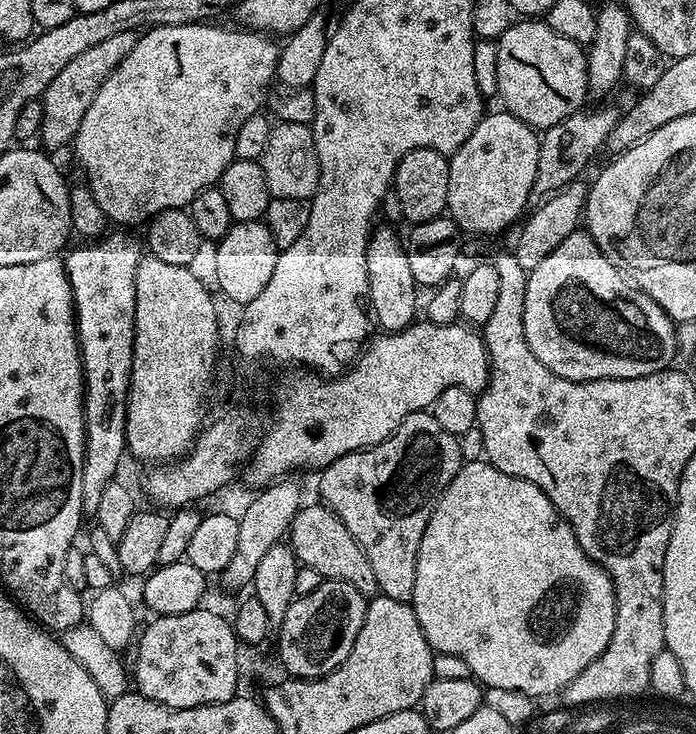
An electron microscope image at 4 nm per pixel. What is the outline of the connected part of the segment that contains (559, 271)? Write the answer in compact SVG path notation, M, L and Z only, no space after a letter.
M587 230L572 232L554 254L542 258L542 262L529 271L524 333L530 350L534 350L534 358L567 380L642 378L671 369L672 359L678 356L677 321L670 319L654 298L641 292L619 268L612 265Z

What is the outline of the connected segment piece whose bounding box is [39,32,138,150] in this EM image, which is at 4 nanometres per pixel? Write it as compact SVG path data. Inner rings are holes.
M135 32L114 34L98 42L98 46L82 50L82 54L70 58L70 62L66 62L66 66L58 70L58 78L54 78L50 86L46 86L42 97L44 114L39 139L44 140L45 149L53 150L52 148L60 148L63 144L71 145L75 141L82 126L82 118L86 118L86 110L90 110L90 102L94 102L102 82L106 82L106 78L110 78L110 74L120 65L122 58L126 58L126 54L134 50L137 39Z

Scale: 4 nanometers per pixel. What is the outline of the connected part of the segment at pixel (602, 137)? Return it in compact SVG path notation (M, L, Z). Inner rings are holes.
M604 108L601 112L581 110L570 114L562 122L543 129L538 150L538 174L534 174L534 186L530 190L528 208L546 206L554 194L558 194L567 184L581 179L585 174L584 167L596 156L599 148L608 143L608 135L614 130L618 112L612 108Z

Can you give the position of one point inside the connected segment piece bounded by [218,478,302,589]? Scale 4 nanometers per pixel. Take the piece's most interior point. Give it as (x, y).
(266, 519)

